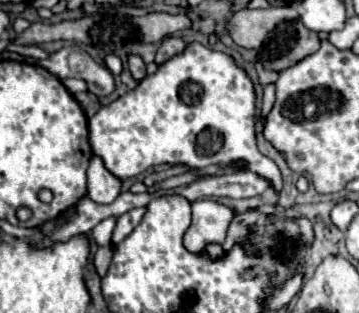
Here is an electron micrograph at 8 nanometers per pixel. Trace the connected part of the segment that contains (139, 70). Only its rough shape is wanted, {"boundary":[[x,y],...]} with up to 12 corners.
{"boundary":[[127,56],[133,78],[145,78],[145,62],[141,56]]}

